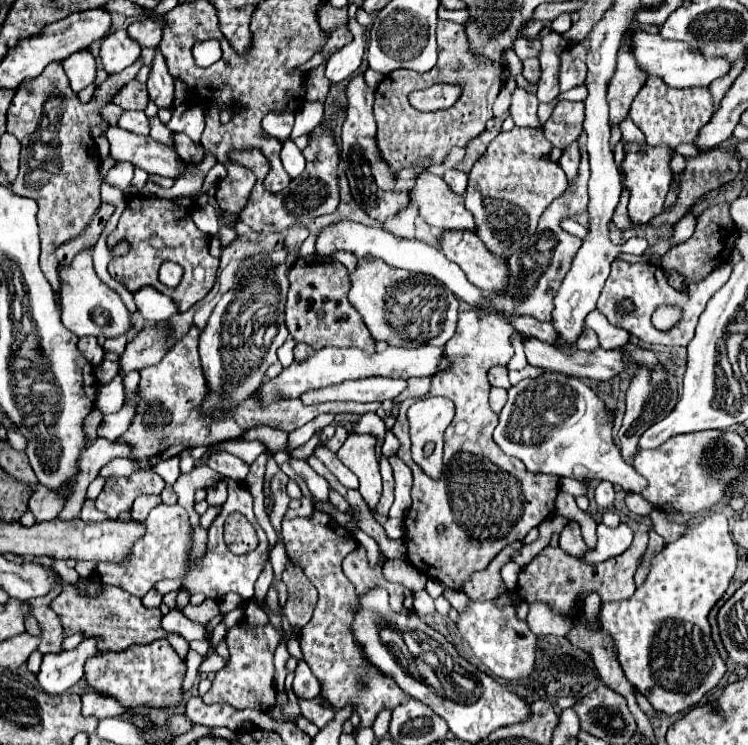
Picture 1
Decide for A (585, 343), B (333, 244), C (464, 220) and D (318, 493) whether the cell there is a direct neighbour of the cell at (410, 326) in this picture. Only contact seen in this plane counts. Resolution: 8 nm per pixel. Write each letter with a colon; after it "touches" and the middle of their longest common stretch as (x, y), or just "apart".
A: apart
B: touches (388, 264)
C: apart
D: apart

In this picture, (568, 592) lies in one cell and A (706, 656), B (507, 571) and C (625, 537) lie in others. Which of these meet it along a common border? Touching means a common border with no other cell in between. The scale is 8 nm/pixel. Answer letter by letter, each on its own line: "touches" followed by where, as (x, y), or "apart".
A: touches (621, 599)
B: touches (516, 578)
C: touches (614, 556)

